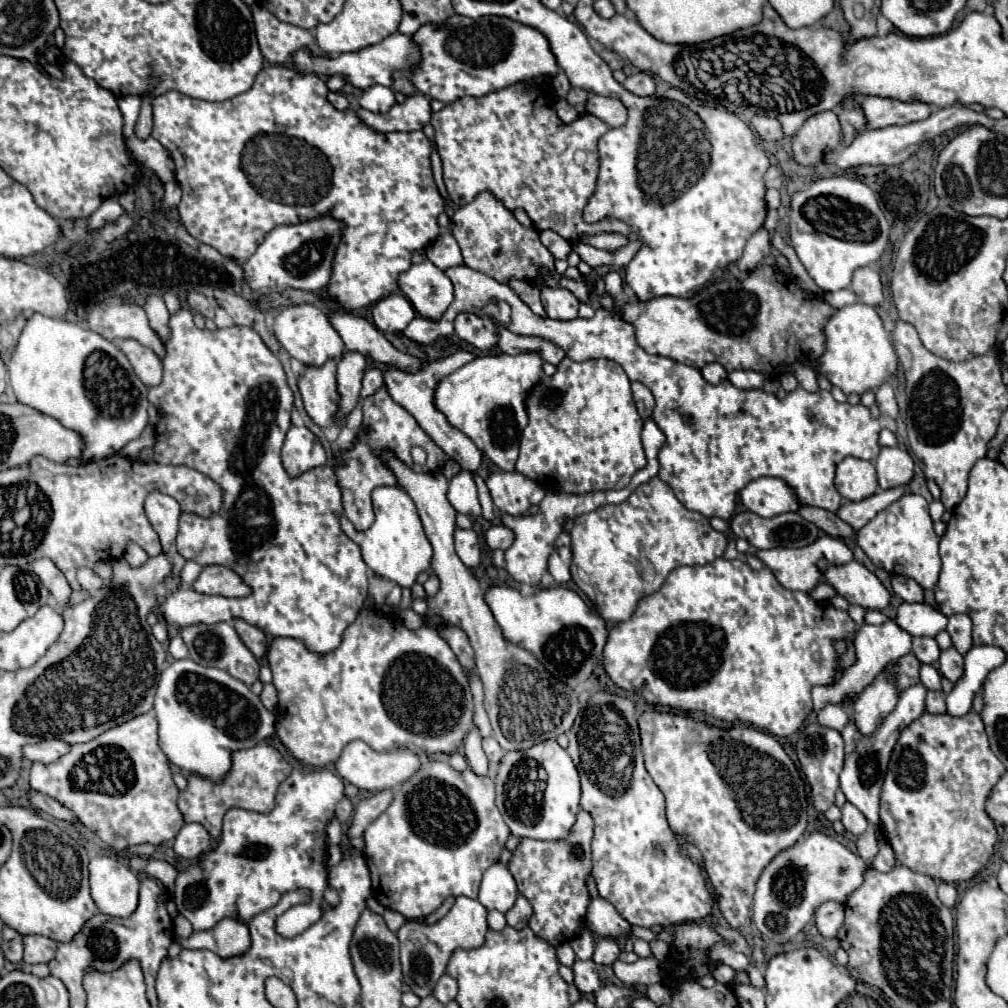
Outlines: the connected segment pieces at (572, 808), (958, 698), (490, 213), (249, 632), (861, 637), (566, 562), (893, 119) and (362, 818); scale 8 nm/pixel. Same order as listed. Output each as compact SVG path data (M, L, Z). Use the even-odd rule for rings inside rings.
M545 740L529 750L507 752L497 772L497 808L511 834L533 840L563 840L579 812L579 772L557 740Z
M971 646L963 660L963 674L947 696L947 712L951 716L965 716L971 710L973 696L981 692L987 674L1005 662L1005 652L997 646Z
M479 192L469 204L461 206L451 220L451 234L461 246L465 264L477 272L483 272L497 282L507 282L511 276L521 280L537 280L539 268L553 268L553 254L541 244L539 232L535 228L527 228L519 224L511 210L507 210L501 200L497 200L491 192Z
M235 620L235 628L237 628L237 634L241 636L243 644L257 658L263 658L265 652L267 652L267 638L265 638L265 634L259 628L255 628L255 626L251 626L251 624L243 622L243 620Z
M887 620L881 626L873 626L873 624L863 624L856 633L853 641L856 653L856 661L849 668L844 670L841 679L832 686L815 686L813 688L813 704L815 710L823 710L827 704L837 704L843 706L844 699L855 698L859 696L865 686L869 686L873 682L873 678L893 660L899 660L901 656L909 654L911 650L911 636L899 628L893 620Z
M571 546L555 548L555 552L549 556L549 572L551 572L551 576L553 576L557 582L567 582L567 580L571 580L571 574L569 574L571 558L573 558Z
M879 96L861 98L861 110L867 120L867 130L885 128L891 124L911 124L925 120L931 114L931 106L925 102L901 102Z
M383 790L371 798L365 798L357 804L355 814L353 814L353 822L349 828L349 838L353 848L357 848L359 852L363 850L363 832L367 828L367 824L371 824L381 812L385 812L385 808L391 804L393 800L393 792L391 790Z

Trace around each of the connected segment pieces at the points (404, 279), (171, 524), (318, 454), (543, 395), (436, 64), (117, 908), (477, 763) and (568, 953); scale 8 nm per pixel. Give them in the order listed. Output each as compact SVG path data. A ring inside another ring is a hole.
M433 262L411 264L409 270L397 276L399 290L411 300L415 310L431 320L441 318L453 302L453 284Z
M149 492L149 496L145 498L145 514L161 538L161 544L165 548L163 552L169 552L169 546L175 542L177 528L179 528L177 522L181 510L177 500L161 492Z
M291 426L283 444L281 460L291 476L299 476L315 466L325 464L325 448L307 426Z
M563 358L553 376L541 376L525 400L529 424L521 436L517 472L539 482L547 490L561 490L569 494L589 494L599 490L621 490L633 474L645 466L645 452L641 446L643 420L637 414L631 396L631 382L625 370L609 360L575 362Z
M455 14L445 26L425 24L413 34L413 40L421 46L421 62L413 70L413 84L421 94L445 104L463 96L485 96L517 82L559 72L549 40L537 28L501 16L473 20Z
M115 856L91 858L89 886L99 912L117 918L127 918L135 912L139 880L133 870Z
M471 728L471 732L465 738L465 756L475 774L479 776L487 774L487 756L481 748L481 734L477 728Z
M565 942L565 944L561 944L561 946L557 948L557 958L559 958L561 964L571 966L571 964L575 962L575 952L573 952L573 948Z

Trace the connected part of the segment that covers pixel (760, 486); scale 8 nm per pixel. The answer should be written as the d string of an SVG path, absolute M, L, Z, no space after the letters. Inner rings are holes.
M757 478L751 480L739 498L743 506L759 516L777 516L783 512L795 512L801 504L795 498L793 488L789 488L781 478Z

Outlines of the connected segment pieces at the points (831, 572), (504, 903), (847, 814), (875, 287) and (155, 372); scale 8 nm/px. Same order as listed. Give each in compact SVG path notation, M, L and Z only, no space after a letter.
M821 560L821 570L825 572L825 580L835 586L837 594L847 598L851 604L867 610L883 610L891 602L891 592L883 582L857 560L843 566L829 566Z
M501 862L493 864L483 874L483 882L479 888L479 902L487 910L499 910L505 914L515 904L515 898L517 898L517 886L511 872Z
M845 802L845 806L841 808L841 812L843 812L841 822L843 822L843 826L845 826L847 832L859 836L859 834L863 834L867 830L867 826L869 826L867 818L851 802Z
M859 268L853 274L851 290L857 294L861 304L877 308L883 302L883 286L879 280L879 272L873 268Z
M129 338L129 340L123 340L121 350L129 358L131 366L135 368L135 374L145 386L157 386L161 382L163 364L161 364L161 358L151 348L145 348L137 340Z

